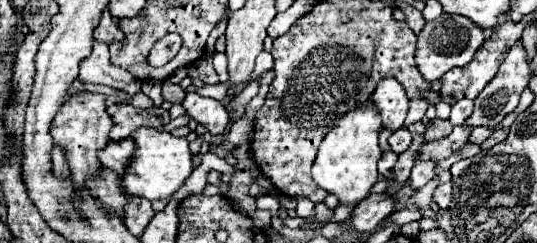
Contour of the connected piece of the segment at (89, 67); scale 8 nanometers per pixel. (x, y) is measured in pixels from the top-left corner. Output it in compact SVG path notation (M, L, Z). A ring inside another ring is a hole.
M93 42L93 52L87 60L81 62L79 80L83 84L107 84L125 92L123 104L129 104L131 98L141 92L141 80L131 76L127 70L113 66L109 60L109 46L103 42Z

